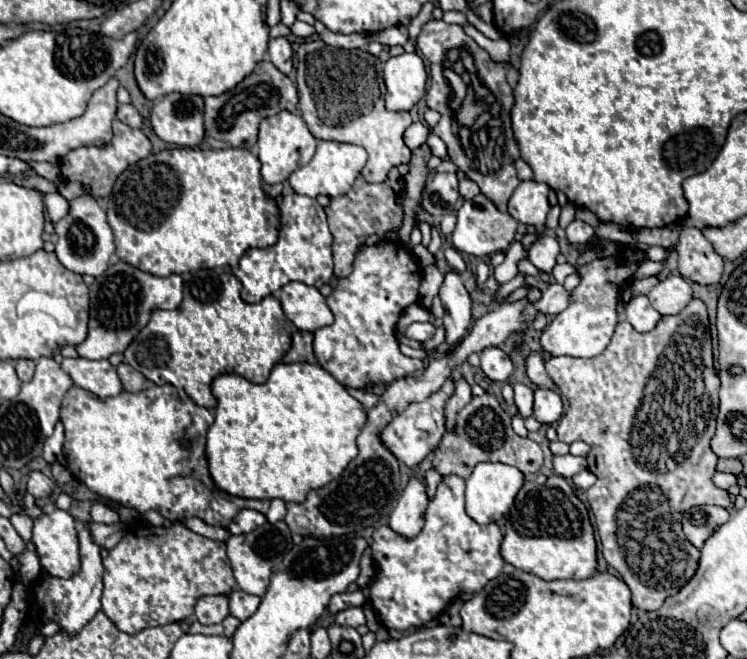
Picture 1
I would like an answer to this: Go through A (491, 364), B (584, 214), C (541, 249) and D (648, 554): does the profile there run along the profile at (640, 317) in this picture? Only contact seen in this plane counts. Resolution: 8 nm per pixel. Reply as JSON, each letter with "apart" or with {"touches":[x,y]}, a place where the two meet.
{"A":"apart","B":"apart","C":"apart","D":{"touches":[639,330]}}

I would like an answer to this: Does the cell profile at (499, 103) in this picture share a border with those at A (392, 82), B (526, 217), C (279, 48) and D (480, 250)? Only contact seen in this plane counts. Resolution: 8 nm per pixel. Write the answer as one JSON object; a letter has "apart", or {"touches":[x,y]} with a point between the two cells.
{"A":{"touches":[428,72]},"B":{"touches":[511,194]},"C":"apart","D":{"touches":[493,202]}}

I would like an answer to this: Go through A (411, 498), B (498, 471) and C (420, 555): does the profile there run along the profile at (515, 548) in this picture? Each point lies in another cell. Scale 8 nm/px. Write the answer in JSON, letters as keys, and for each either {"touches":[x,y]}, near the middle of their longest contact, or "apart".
{"A":"apart","B":{"touches":[507,512]},"C":{"touches":[500,545]}}

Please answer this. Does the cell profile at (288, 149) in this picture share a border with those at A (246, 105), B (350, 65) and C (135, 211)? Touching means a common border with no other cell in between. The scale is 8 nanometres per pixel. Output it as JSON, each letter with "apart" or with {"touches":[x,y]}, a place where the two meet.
{"A":{"touches":[270,115]},"B":{"touches":[313,135]},"C":{"touches":[260,167]}}

